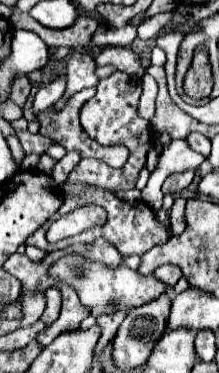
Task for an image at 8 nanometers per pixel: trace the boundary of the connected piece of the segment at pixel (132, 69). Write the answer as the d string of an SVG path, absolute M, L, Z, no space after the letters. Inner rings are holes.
M106 47L96 55L98 67L102 65L114 65L118 71L124 71L126 75L144 77L144 67L140 65L140 57L130 47Z

